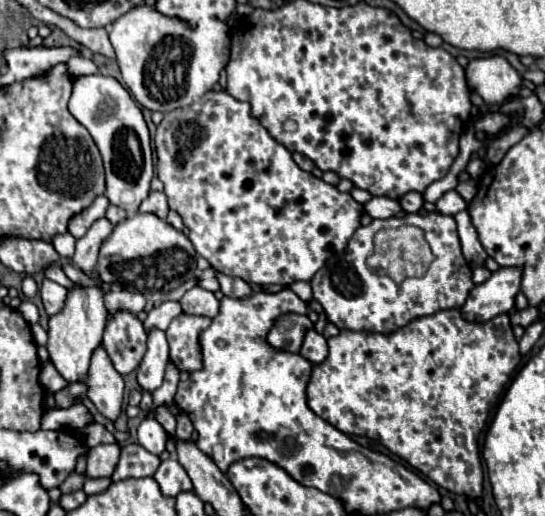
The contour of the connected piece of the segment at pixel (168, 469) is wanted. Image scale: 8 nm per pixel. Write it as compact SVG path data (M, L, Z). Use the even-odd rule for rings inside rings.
M170 457L170 459L160 463L158 471L154 473L154 479L158 481L160 491L166 497L176 497L182 491L192 491L190 477L186 475L184 467L174 457Z

